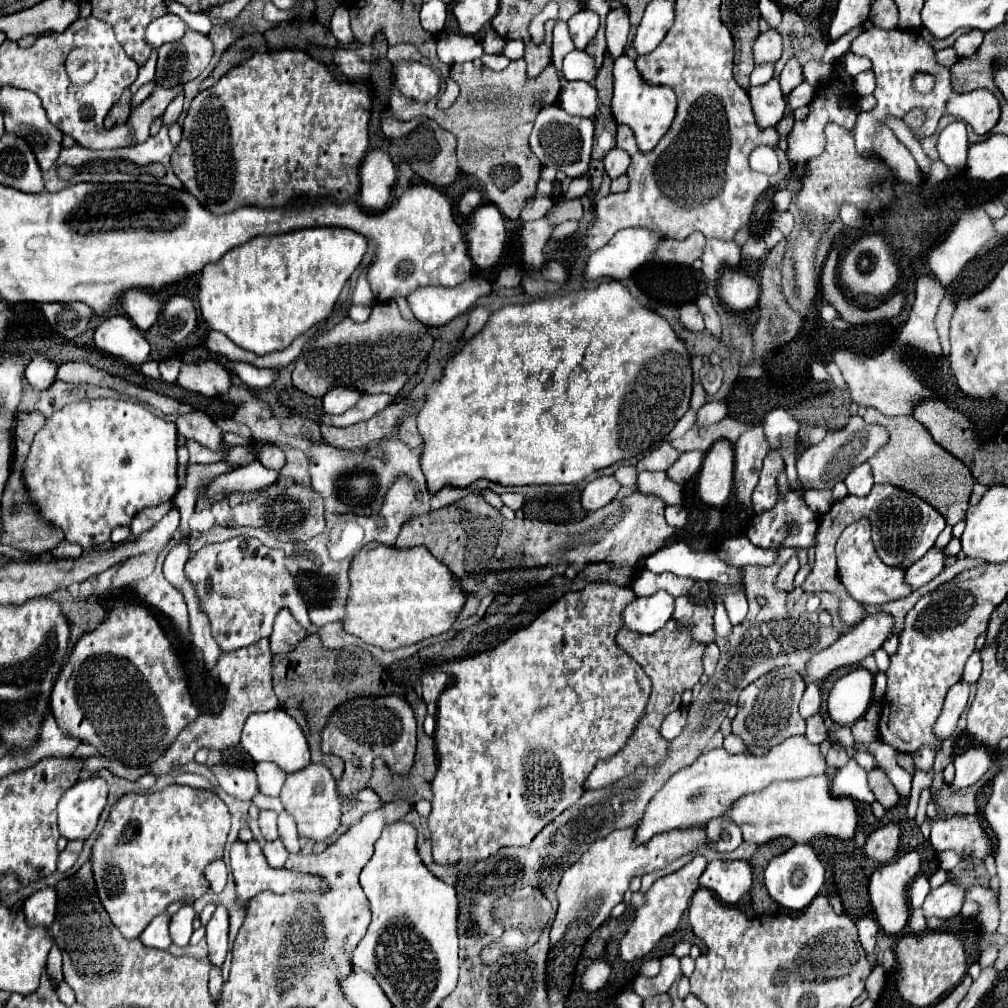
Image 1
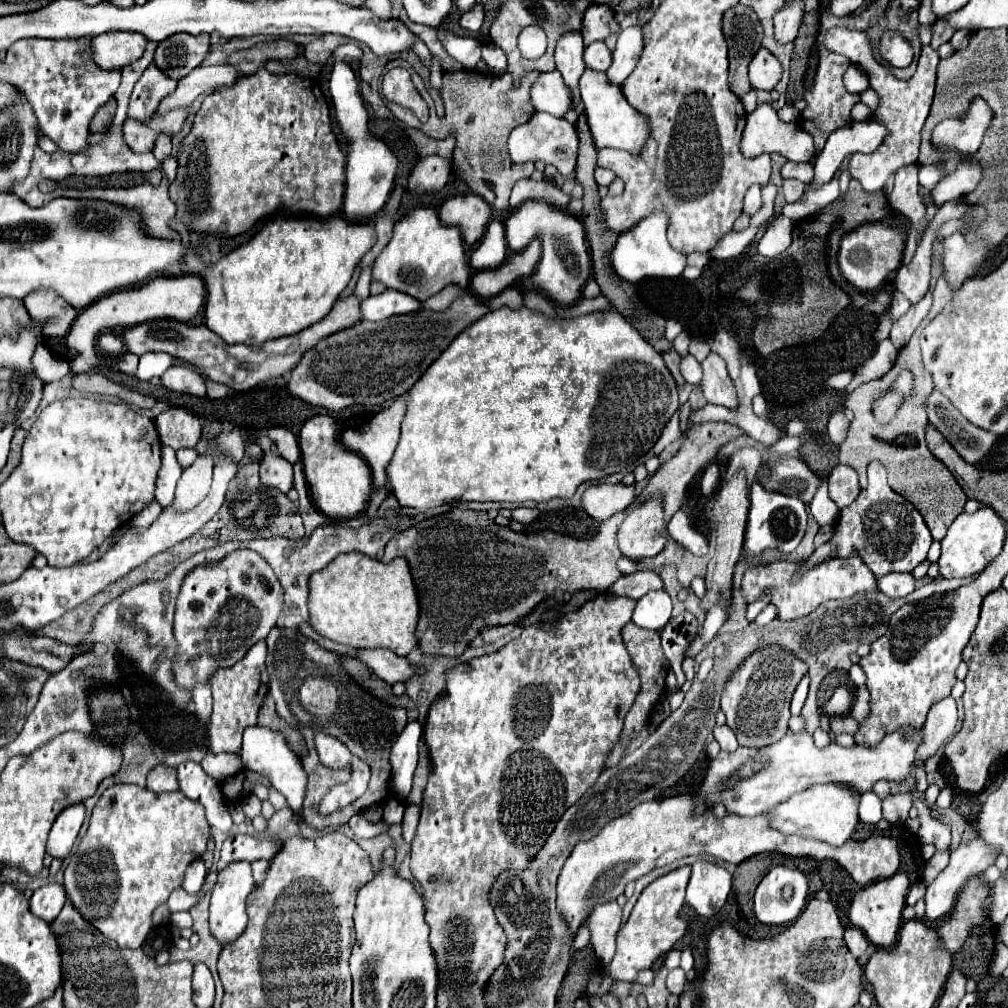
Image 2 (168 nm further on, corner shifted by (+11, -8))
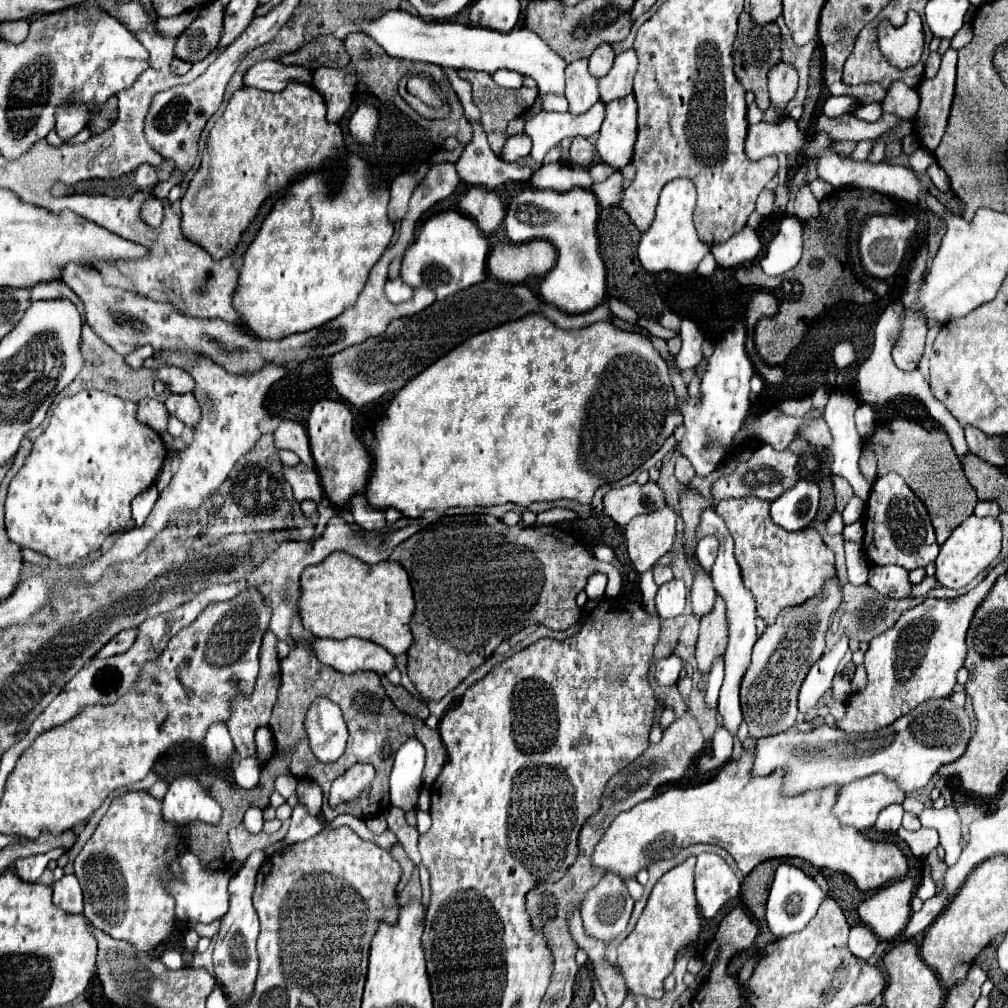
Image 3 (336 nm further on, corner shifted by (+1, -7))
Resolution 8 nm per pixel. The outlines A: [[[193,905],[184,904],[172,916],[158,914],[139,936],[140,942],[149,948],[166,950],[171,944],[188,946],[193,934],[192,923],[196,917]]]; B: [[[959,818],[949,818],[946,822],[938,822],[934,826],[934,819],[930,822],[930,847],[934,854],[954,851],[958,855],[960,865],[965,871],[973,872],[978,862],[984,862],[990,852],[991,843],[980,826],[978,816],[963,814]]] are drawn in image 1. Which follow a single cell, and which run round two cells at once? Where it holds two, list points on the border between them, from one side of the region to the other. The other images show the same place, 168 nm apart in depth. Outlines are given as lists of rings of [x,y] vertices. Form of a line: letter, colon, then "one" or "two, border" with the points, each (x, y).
A: two, border (172, 916), (168, 922), (168, 933), (172, 943)
B: one

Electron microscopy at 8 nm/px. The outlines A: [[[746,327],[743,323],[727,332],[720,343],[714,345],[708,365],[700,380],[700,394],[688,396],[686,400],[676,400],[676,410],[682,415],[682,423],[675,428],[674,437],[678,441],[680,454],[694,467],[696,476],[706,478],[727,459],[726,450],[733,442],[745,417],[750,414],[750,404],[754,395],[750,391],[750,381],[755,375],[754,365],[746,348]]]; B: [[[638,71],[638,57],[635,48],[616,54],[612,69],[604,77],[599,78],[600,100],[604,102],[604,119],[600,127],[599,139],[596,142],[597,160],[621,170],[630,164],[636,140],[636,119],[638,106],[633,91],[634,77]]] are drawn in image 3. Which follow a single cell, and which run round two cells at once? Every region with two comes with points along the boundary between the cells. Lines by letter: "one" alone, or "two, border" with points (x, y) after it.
A: one
B: two, border (631, 94), (626, 94), (604, 103)

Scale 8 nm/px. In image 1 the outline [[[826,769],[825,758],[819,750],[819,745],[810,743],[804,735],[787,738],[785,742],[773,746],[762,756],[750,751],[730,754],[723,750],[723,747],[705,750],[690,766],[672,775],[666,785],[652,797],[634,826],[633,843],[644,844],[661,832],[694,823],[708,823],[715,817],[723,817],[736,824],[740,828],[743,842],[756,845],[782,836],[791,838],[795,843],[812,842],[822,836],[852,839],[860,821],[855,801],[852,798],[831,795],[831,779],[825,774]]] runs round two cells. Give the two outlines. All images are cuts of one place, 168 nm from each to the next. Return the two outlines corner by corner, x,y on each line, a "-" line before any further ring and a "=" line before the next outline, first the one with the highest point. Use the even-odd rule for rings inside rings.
804,735
787,738
762,756
750,751
730,754
723,747
705,750
690,766
672,775
652,797
634,826
633,843
644,844
661,832
694,823
708,823
715,817
721,817
738,798
766,789
771,782
801,780
807,776
825,774
826,769
819,745
810,743
=
826,774
807,776
807,778
794,781
771,782
766,789
757,793
745,794
745,797
738,798
733,805
726,809
721,817
731,821
740,828
743,842
762,845
774,838
791,838
795,843
812,842
817,837
831,836
849,840
855,835
857,823
860,818
855,801
852,798
835,797
831,795
831,779

